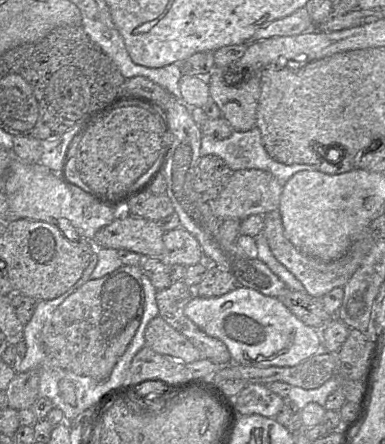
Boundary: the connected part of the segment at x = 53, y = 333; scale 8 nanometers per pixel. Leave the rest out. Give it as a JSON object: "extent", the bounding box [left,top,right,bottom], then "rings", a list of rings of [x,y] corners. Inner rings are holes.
{"extent":[42,265,159,382],"rings":[[[122,265],[101,278],[89,279],[59,305],[42,329],[47,365],[89,376],[98,382],[106,380],[131,343],[141,319],[150,322],[159,315],[156,292],[140,266]]]}

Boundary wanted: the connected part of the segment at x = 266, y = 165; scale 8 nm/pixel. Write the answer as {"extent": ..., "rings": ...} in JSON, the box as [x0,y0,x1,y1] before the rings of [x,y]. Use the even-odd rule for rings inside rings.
{"extent":[200,126,318,184],"rings":[[[257,126],[248,131],[233,130],[228,138],[222,140],[202,135],[200,155],[216,155],[233,171],[268,171],[283,184],[300,171],[318,170],[317,165],[284,165],[272,159],[264,148],[261,131]]]}

